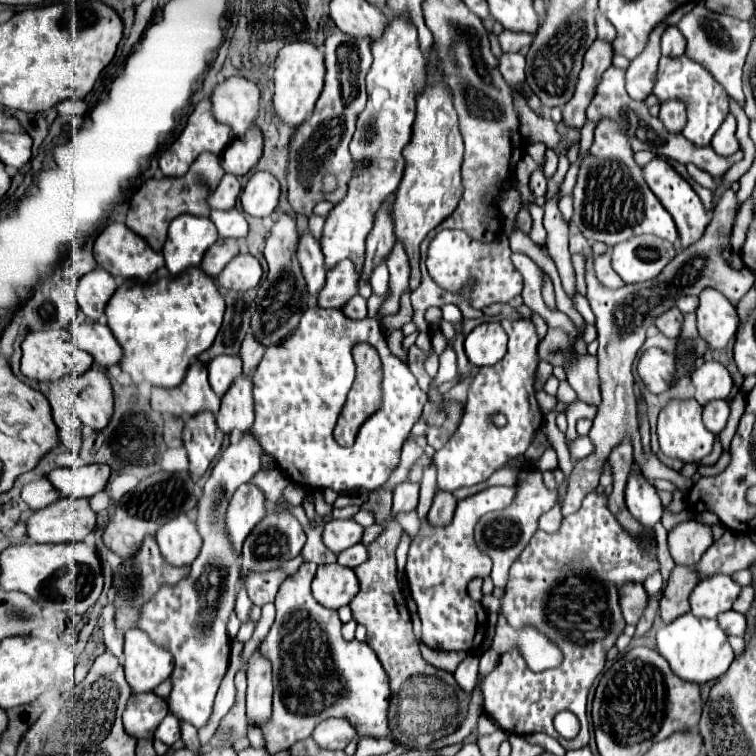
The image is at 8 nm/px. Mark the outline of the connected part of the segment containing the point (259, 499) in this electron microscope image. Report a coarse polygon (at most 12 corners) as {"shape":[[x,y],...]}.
{"shape":[[240,485],[224,523],[236,553],[266,515],[264,495]]}

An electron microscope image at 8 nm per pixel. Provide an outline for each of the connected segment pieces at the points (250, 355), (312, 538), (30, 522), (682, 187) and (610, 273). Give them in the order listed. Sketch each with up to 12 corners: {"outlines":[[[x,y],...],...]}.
{"outlines":[[[252,337],[244,339],[240,357],[244,373],[254,373],[264,357],[264,345]],[[322,525],[306,529],[304,561],[334,563],[336,555],[322,545]],[[62,497],[26,519],[34,543],[80,541],[96,527],[88,498]],[[672,165],[642,167],[650,191],[670,211],[682,247],[698,241],[706,209]],[[608,253],[594,259],[594,271],[606,287],[624,285],[612,269]]]}

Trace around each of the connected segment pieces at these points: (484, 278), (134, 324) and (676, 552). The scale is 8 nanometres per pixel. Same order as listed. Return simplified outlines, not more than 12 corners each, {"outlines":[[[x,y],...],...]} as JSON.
{"outlines":[[[442,229],[428,273],[459,293],[475,277],[472,305],[522,293],[508,239],[480,243]],[[200,267],[106,305],[134,385],[180,385],[224,305]],[[694,519],[668,531],[676,565],[696,565],[712,529]]]}

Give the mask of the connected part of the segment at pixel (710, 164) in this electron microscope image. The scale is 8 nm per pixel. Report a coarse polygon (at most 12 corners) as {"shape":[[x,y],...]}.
{"shape":[[608,67],[586,119],[616,121],[632,151],[694,163],[718,179],[742,159],[668,133],[624,89],[624,69]]}

